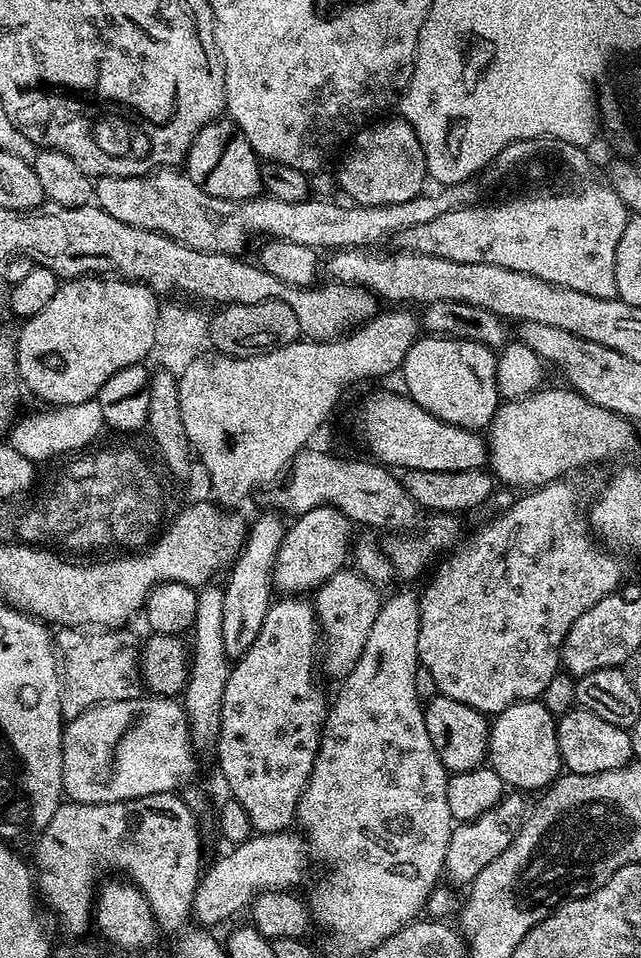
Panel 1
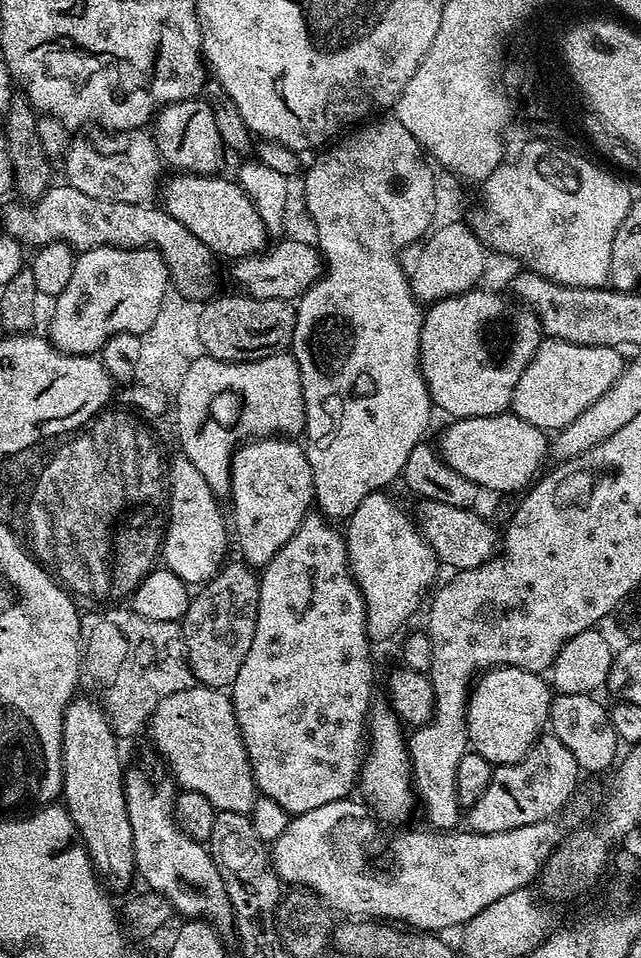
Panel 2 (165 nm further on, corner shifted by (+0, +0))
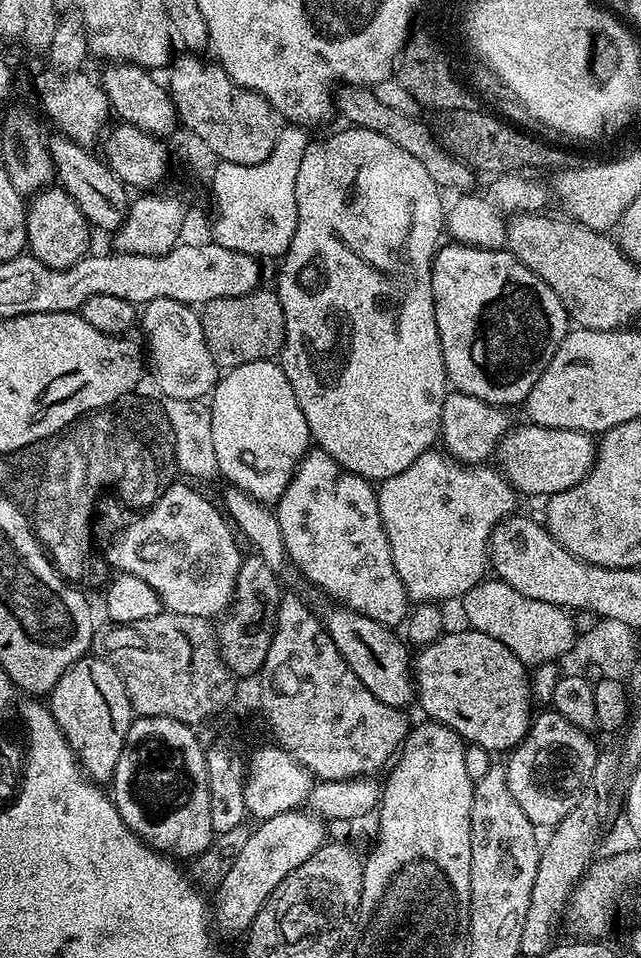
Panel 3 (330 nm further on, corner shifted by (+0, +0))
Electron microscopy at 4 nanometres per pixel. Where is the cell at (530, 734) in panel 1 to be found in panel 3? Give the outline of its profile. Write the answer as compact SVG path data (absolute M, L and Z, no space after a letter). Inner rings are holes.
M445 631L432 644L419 649L414 656L414 696L429 721L444 724L468 744L482 746L487 752L507 753L524 741L524 735L534 719L534 701L530 672L506 646L486 633Z

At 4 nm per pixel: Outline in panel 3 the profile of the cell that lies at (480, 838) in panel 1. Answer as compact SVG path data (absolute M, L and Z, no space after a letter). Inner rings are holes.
M544 710L541 716L539 713L533 719L524 741L511 749L509 760L506 760L510 794L537 829L555 828L574 806L578 806L578 798L582 798L590 774L594 774L598 745L592 739L589 733L574 726L574 722L566 722L562 714Z

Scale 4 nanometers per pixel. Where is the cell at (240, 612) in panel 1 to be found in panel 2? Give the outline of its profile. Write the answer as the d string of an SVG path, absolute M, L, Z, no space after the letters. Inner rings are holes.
M278 436L253 438L241 443L232 455L231 500L230 520L235 535L236 532L240 535L239 555L253 566L270 563L278 550L290 542L294 530L298 530L314 504L312 471L304 444Z

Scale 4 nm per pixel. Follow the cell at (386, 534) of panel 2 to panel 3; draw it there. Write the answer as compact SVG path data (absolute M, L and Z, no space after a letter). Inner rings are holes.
M429 450L423 452L418 458L414 458L414 462L410 462L410 466L406 466L406 470L402 470L402 474L394 474L390 478L379 481L376 488L376 497L378 498L378 510L380 517L384 523L386 530L386 538L390 542L390 554L394 562L394 570L398 574L398 578L402 578L402 586L406 590L409 601L412 602L445 602L444 600L452 600L461 598L472 587L485 579L486 573L489 571L488 563L488 539L497 524L504 519L505 516L511 516L517 511L516 499L518 493L511 484L508 483L504 473L495 467L488 468L487 463L482 464L461 464L459 460L453 460L447 452L443 450Z

